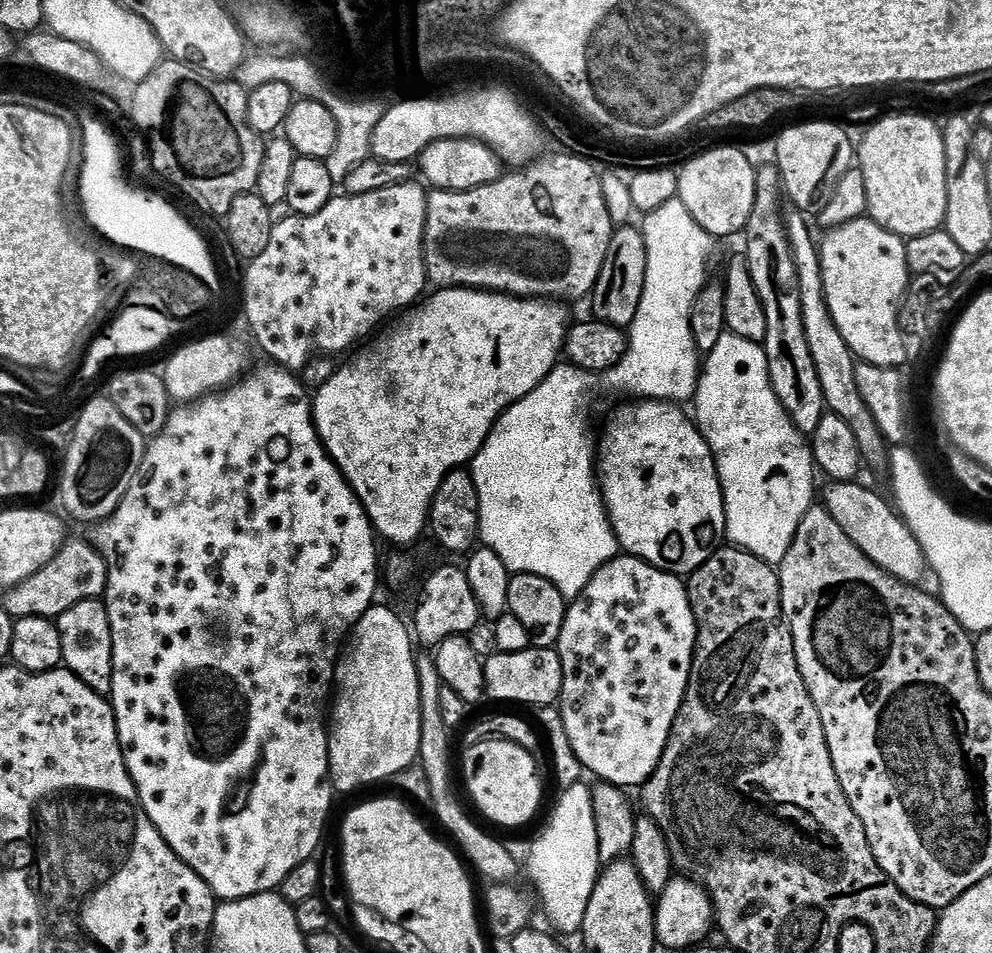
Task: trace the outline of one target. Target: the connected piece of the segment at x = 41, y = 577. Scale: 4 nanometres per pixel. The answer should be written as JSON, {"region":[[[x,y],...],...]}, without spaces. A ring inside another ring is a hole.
{"region":[[[69,539],[64,549],[52,559],[38,574],[26,578],[21,584],[11,585],[2,601],[2,607],[13,618],[21,616],[41,616],[52,620],[66,614],[70,606],[78,606],[83,600],[103,597],[104,587],[108,581],[108,567],[91,543]]]}

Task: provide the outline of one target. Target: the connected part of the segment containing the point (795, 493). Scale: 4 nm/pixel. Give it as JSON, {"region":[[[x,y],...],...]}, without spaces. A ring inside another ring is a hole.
{"region":[[[725,331],[724,336],[718,338],[718,346],[714,346],[714,350],[710,350],[703,357],[700,380],[696,383],[695,404],[694,423],[700,429],[700,433],[704,435],[704,441],[710,446],[712,457],[718,470],[720,485],[722,486],[722,494],[724,495],[724,531],[727,543],[742,549],[743,552],[749,552],[758,558],[762,558],[766,564],[778,566],[782,562],[782,558],[786,558],[786,550],[790,550],[790,546],[794,542],[794,534],[798,534],[798,526],[802,522],[802,518],[808,513],[809,508],[813,507],[812,483],[815,482],[816,476],[818,477],[818,472],[814,467],[812,445],[809,437],[805,433],[800,432],[798,426],[794,426],[794,422],[790,418],[790,414],[786,414],[778,394],[774,394],[774,386],[770,382],[763,344],[755,344],[744,338],[738,338],[733,332]]]}

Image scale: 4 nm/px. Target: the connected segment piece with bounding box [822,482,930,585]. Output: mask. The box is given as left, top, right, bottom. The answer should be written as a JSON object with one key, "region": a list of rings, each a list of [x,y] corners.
{"region":[[[832,482],[827,486],[822,507],[838,526],[842,526],[846,538],[850,538],[866,558],[870,558],[870,562],[907,584],[919,585],[920,579],[929,575],[928,559],[920,549],[920,543],[895,509],[890,504],[889,507],[874,489],[863,488],[860,482]]]}

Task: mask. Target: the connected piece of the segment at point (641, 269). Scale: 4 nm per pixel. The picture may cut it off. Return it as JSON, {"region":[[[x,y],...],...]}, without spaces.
{"region":[[[617,227],[610,238],[610,248],[606,250],[606,260],[602,262],[602,274],[598,274],[598,282],[592,287],[591,314],[597,321],[610,323],[623,329],[634,322],[634,314],[638,314],[638,302],[642,298],[642,290],[646,286],[646,242],[644,233],[639,227]]]}

